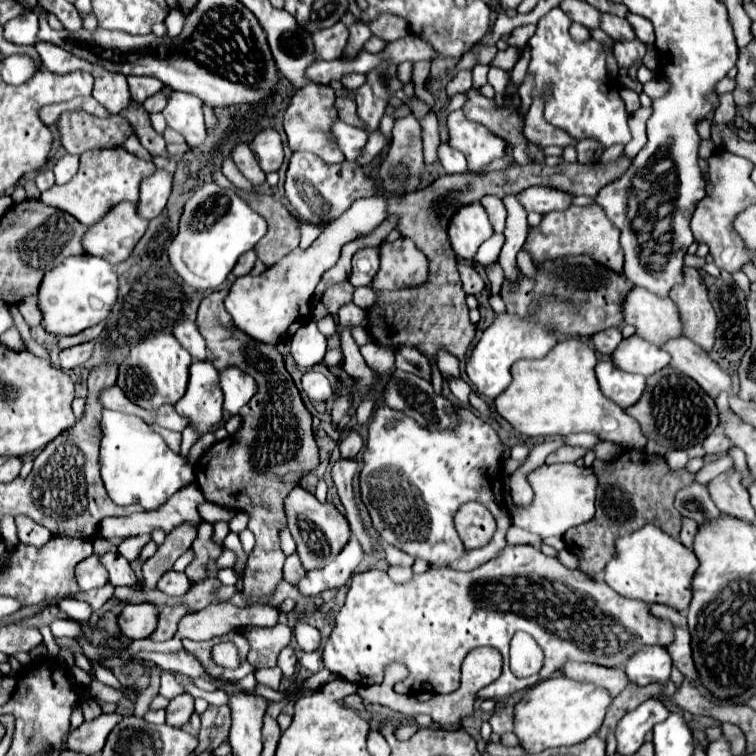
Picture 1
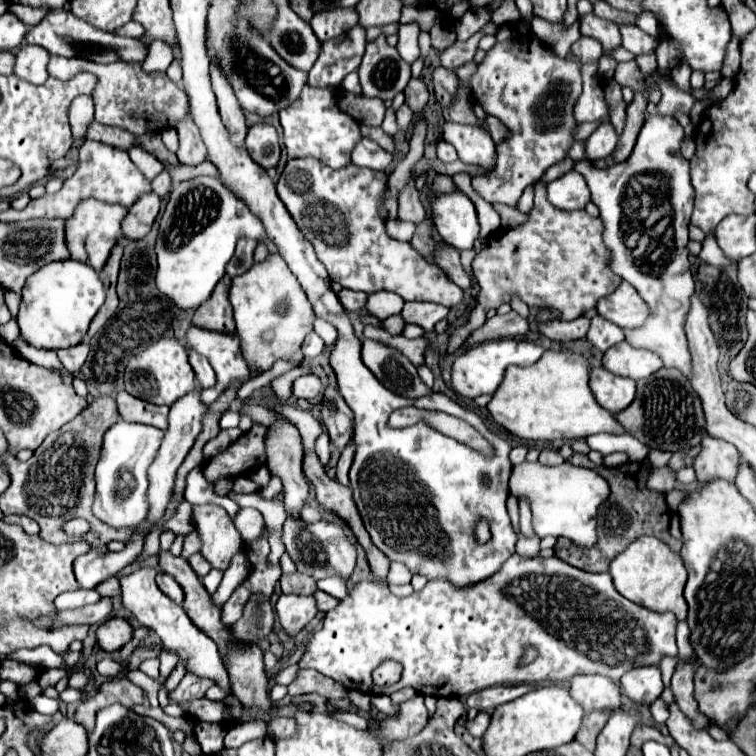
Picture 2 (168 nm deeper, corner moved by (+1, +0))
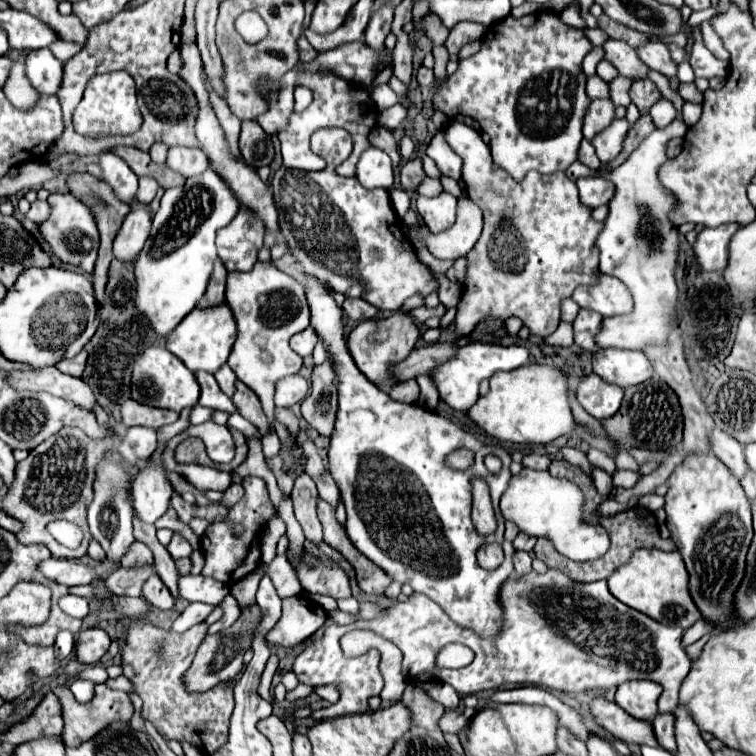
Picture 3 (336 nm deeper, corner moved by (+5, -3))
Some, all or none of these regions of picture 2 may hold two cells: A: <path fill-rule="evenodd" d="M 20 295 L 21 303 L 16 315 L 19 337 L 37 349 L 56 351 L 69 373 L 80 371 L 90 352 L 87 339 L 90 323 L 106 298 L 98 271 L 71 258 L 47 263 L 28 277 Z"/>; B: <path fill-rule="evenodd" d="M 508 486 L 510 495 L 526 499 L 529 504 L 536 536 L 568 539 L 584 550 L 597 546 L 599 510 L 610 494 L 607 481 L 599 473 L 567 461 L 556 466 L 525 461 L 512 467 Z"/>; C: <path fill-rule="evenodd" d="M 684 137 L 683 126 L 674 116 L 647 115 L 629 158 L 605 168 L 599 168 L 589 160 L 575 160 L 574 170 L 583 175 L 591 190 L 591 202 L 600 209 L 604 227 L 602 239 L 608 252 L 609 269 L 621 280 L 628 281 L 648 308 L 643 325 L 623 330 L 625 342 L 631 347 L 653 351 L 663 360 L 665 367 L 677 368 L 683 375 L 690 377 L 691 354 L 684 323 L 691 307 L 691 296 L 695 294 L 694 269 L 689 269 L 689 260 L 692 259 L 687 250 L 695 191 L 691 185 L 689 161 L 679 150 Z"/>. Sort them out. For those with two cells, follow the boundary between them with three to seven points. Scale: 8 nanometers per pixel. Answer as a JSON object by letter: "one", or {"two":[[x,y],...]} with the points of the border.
{"A":{"two":[[86,339],[73,346],[59,348],[56,351]]},"B":"one","C":"one"}

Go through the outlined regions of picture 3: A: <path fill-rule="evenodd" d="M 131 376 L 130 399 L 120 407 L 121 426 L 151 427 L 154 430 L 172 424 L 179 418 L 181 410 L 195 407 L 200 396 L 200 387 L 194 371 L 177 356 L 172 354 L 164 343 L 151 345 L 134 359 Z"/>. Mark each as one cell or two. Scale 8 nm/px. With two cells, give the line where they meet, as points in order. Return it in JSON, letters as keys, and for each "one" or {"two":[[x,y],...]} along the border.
{"A":{"two":[[130,399],[132,398],[147,405],[172,409],[178,413]]}}

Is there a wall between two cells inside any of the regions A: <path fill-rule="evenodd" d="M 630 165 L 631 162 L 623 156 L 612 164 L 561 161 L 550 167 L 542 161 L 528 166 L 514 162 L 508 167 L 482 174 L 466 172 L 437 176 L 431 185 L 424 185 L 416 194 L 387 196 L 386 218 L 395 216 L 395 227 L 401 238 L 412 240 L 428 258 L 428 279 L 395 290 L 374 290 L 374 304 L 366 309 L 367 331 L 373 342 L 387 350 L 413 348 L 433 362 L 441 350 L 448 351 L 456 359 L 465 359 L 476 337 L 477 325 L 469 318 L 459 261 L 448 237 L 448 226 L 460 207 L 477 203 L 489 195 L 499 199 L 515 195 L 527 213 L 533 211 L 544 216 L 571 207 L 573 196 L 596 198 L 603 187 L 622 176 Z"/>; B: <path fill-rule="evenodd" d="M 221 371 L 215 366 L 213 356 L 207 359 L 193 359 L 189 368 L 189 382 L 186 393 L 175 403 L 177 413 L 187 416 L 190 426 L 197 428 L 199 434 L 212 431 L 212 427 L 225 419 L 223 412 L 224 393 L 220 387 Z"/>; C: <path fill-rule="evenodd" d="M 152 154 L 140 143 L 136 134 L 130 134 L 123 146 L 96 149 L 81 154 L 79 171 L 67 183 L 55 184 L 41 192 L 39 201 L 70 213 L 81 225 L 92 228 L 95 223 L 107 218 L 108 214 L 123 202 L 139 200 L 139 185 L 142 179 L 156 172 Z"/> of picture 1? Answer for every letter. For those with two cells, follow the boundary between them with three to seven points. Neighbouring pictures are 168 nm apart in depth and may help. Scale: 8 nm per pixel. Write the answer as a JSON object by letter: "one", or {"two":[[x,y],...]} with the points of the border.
{"A":{"two":[[517,195],[524,188],[534,185],[550,186],[563,193],[573,195]]},"B":"one","C":{"two":[[123,146],[125,150],[150,161]]}}

